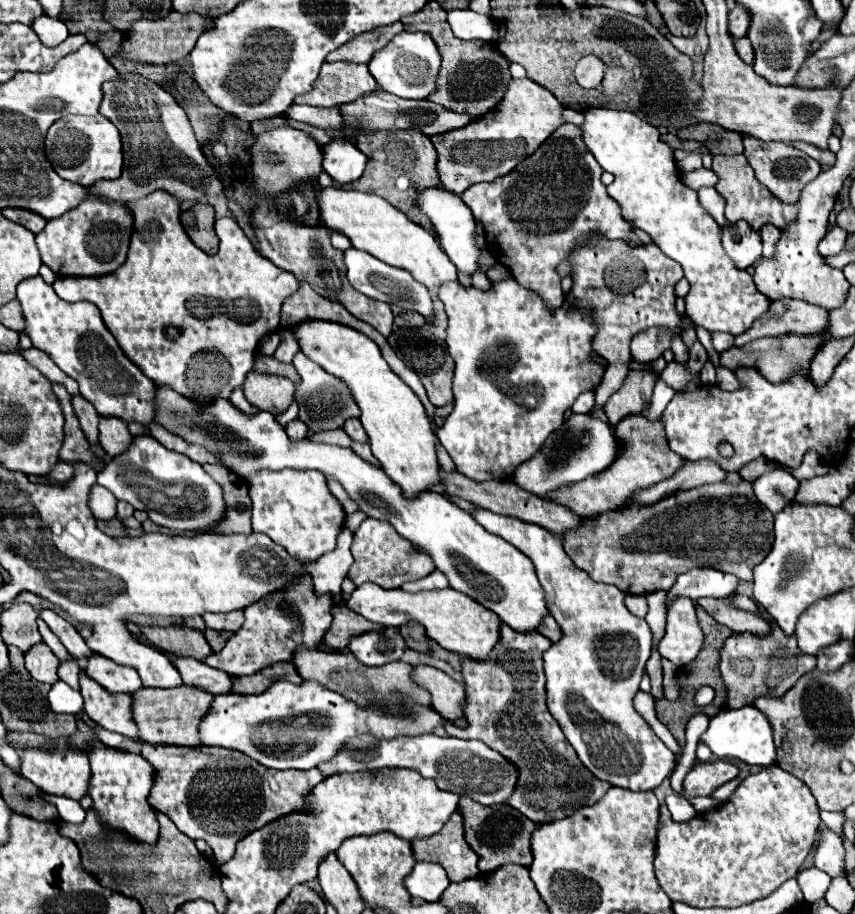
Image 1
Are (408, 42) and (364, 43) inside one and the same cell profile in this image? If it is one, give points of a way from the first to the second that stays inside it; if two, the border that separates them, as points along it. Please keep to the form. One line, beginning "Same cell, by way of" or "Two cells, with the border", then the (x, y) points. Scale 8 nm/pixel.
Two cells, with the border (368, 66), (374, 53), (383, 49), (398, 33), (402, 33), (405, 30)

